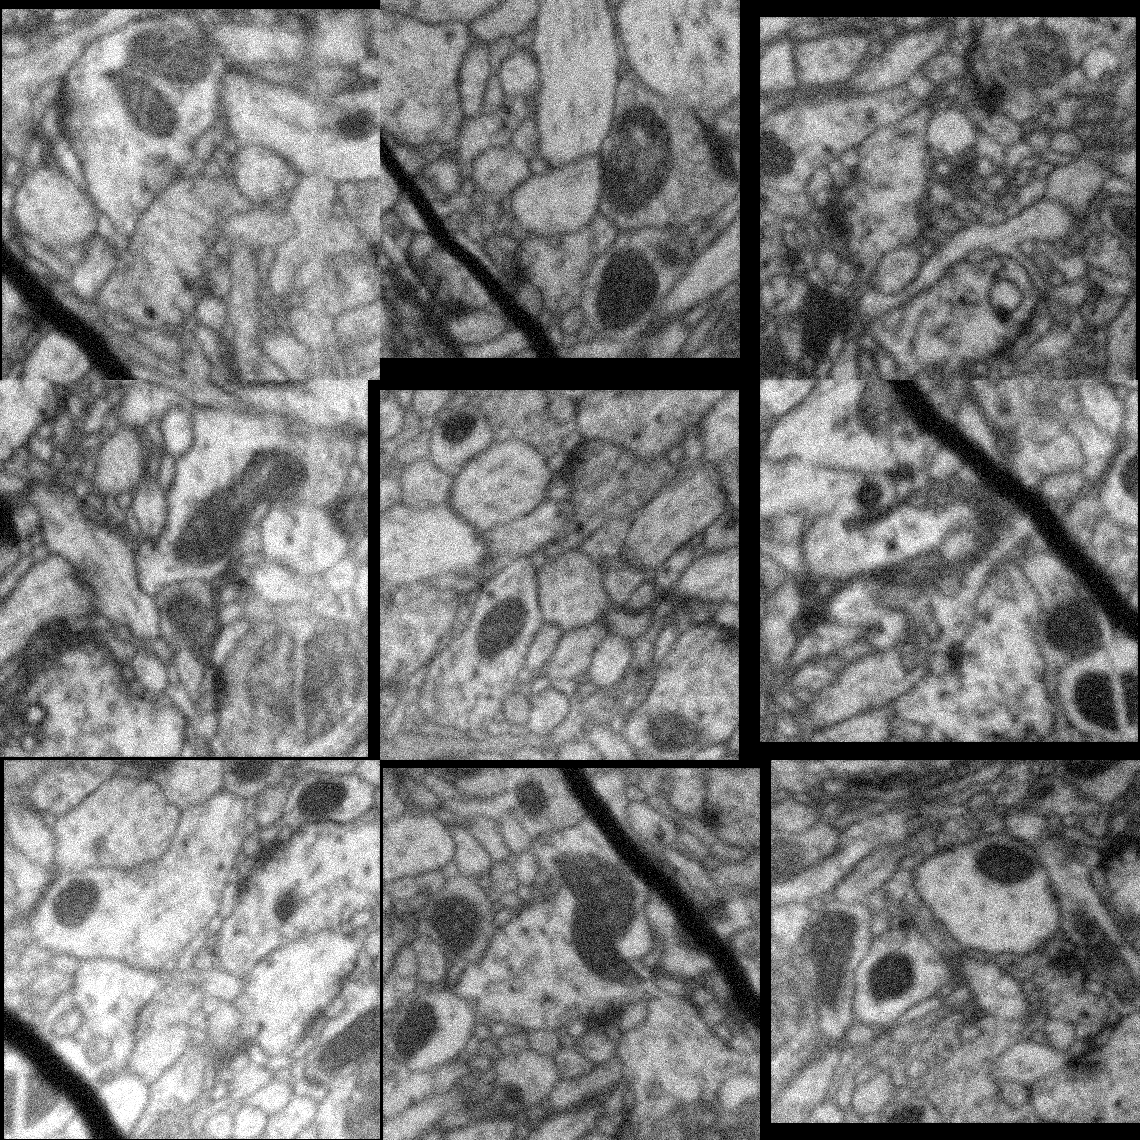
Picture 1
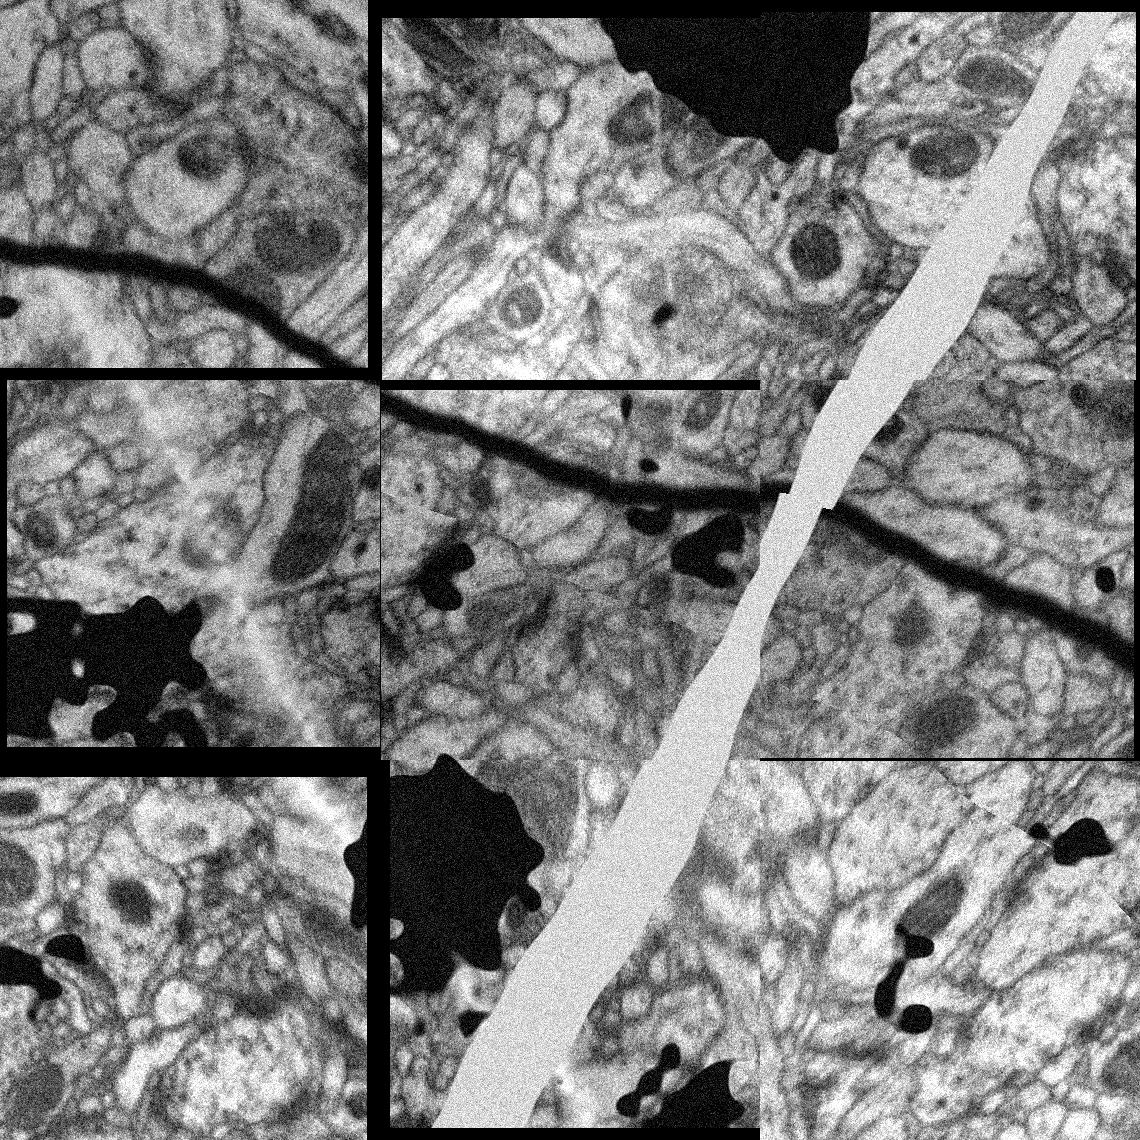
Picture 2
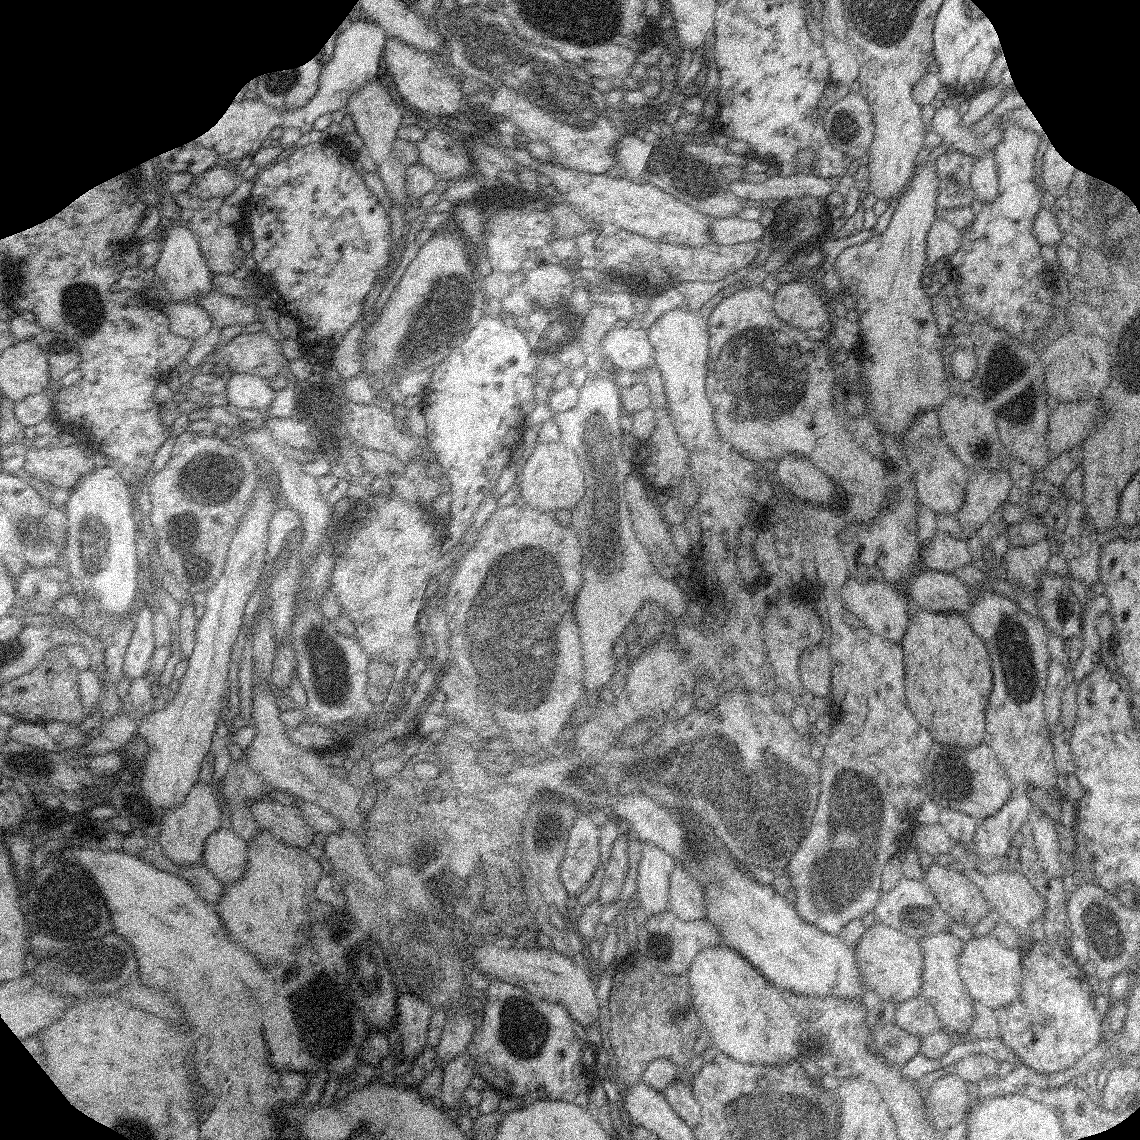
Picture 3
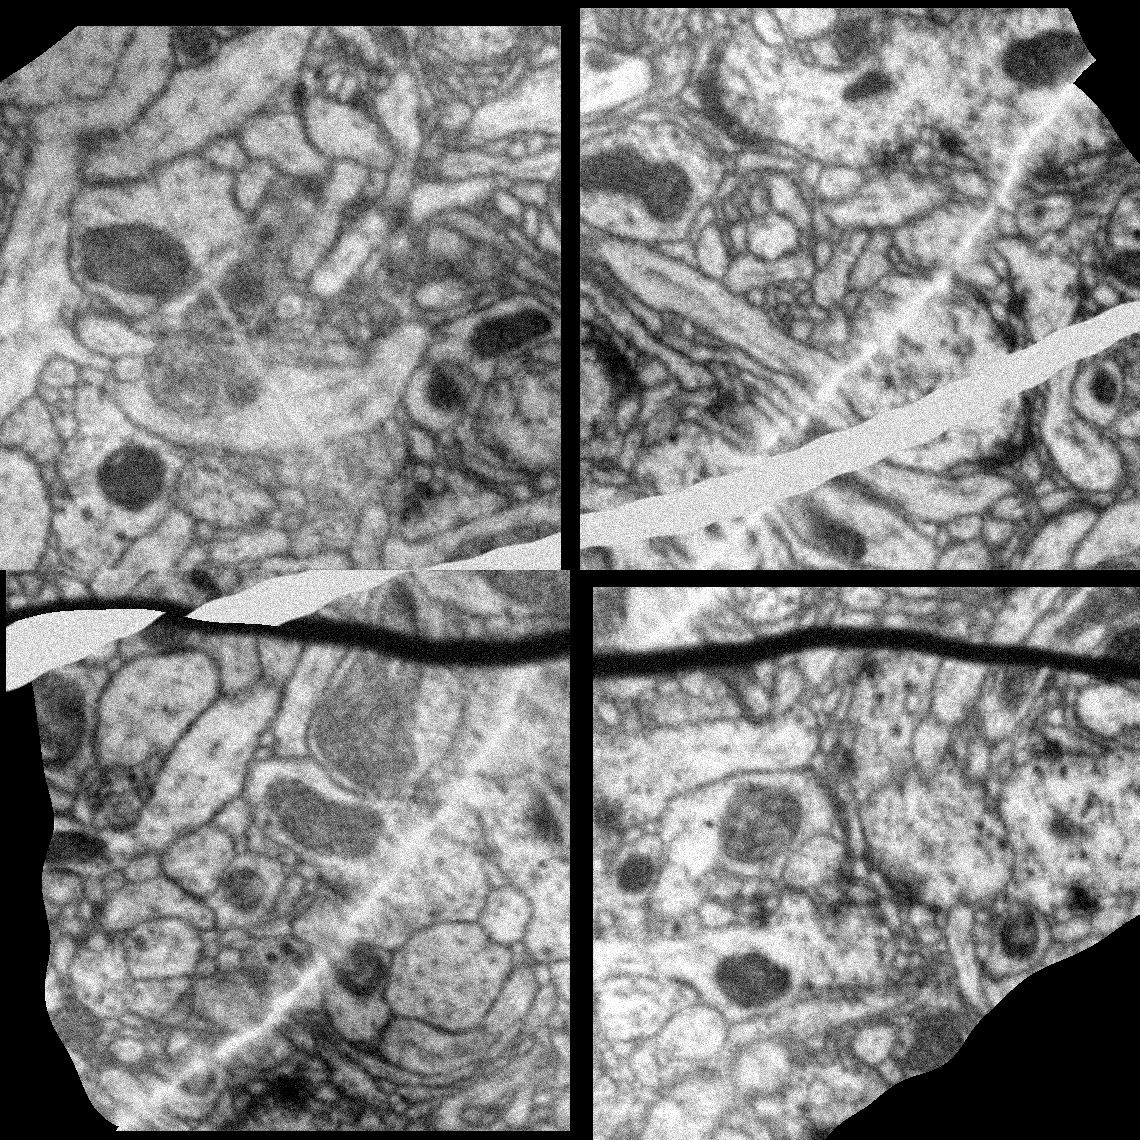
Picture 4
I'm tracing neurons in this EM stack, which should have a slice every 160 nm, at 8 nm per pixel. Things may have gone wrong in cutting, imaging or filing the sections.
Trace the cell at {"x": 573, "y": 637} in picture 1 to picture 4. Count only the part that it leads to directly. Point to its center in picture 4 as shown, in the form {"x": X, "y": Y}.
{"x": 134, "y": 905}

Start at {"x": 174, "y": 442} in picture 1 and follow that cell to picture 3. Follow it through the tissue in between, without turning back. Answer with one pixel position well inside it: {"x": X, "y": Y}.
{"x": 225, "y": 856}

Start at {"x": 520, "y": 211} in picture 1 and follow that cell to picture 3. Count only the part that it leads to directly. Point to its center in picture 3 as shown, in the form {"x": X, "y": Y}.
{"x": 100, "y": 550}

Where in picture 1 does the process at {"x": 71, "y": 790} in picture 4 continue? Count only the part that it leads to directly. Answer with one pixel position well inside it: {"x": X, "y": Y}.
{"x": 1111, "y": 1090}

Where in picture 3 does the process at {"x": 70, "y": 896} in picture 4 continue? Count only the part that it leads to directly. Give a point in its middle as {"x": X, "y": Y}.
{"x": 948, "y": 1100}

